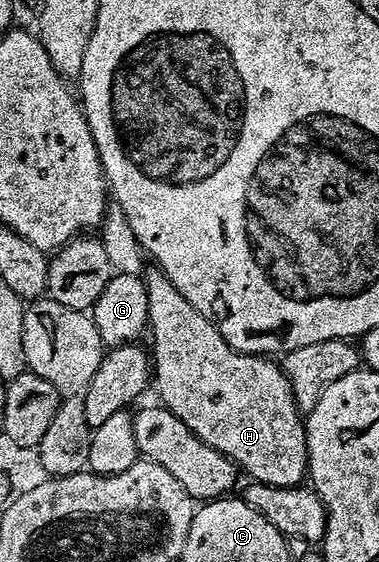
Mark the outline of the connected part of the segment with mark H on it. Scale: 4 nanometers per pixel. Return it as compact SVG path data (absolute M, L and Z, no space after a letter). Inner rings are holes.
M151 266L148 272L142 273L143 284L147 287L147 322L149 325L149 333L151 332L151 340L155 343L155 388L159 391L162 407L171 409L174 416L181 418L186 425L189 425L201 439L212 445L219 452L235 461L240 469L243 468L252 476L252 481L258 482L263 486L273 488L293 488L304 483L305 477L308 475L307 470L307 429L304 421L301 419L300 405L296 404L293 399L293 391L291 381L284 374L282 367L278 363L274 364L271 360L266 360L263 356L246 356L243 352L238 352L235 348L230 348L228 337L222 336L219 329L202 316L193 305L188 302L177 290L177 286L173 286L173 282L169 282L169 278L158 267Z

